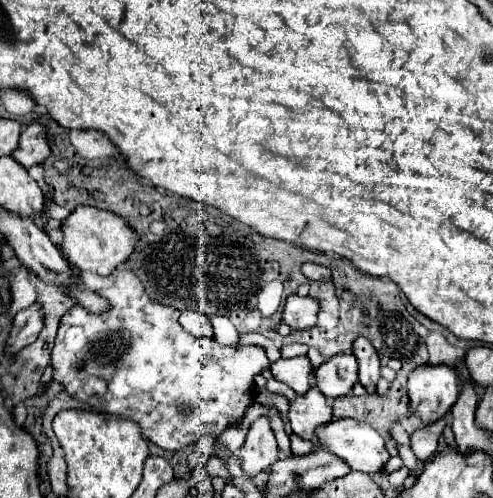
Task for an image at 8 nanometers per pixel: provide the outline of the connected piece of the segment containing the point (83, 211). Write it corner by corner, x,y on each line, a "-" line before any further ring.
79,205
65,221
63,221
63,255
79,267
79,271
91,271
97,275
111,275
121,263
125,263
139,243
139,235
133,233
129,223
121,219
121,215
105,209
97,209
91,205

